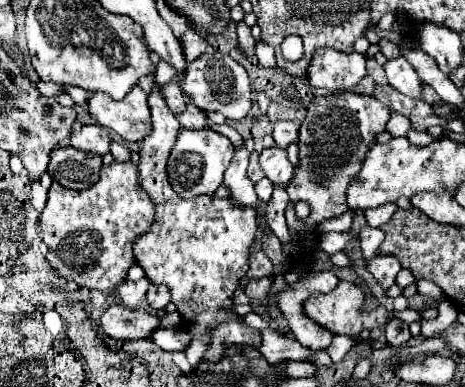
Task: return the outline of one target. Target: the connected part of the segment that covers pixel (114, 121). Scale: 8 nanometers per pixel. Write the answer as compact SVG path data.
M139 84L119 102L111 100L107 94L93 92L87 100L87 108L95 122L115 130L127 142L141 142L151 134L147 92Z

